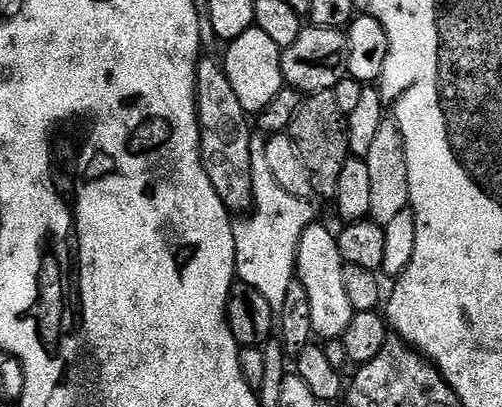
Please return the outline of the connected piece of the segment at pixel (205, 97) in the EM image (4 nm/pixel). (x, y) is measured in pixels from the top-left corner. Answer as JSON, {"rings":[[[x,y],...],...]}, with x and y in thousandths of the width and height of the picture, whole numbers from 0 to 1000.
{"rings":[[[422,133],[400,135],[390,155],[390,278],[398,302],[402,398],[426,467],[434,467],[434,486],[442,486],[464,526],[500,521],[506,445],[498,418],[498,349],[506,314],[496,275],[466,233],[466,211],[458,211],[444,155],[432,140],[428,147]]]}

